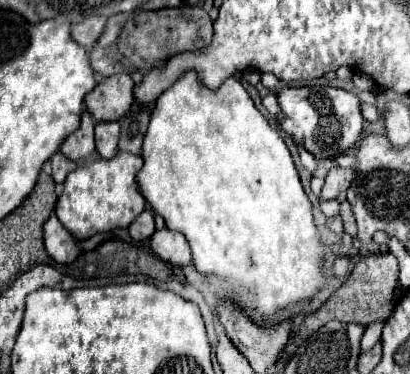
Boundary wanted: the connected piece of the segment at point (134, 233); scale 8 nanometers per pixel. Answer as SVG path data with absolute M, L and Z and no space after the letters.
M143 211L131 225L129 225L129 235L135 241L143 241L147 237L151 237L155 231L155 223L153 223L153 213L151 211Z

